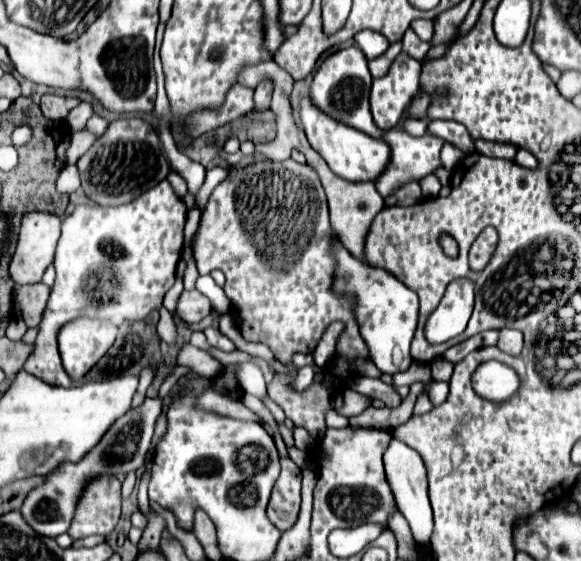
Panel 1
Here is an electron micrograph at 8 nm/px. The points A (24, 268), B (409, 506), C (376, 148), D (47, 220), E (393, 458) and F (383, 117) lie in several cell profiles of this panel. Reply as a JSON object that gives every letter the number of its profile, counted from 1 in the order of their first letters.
{"A":1,"B":2,"C":3,"D":1,"E":2,"F":4}

